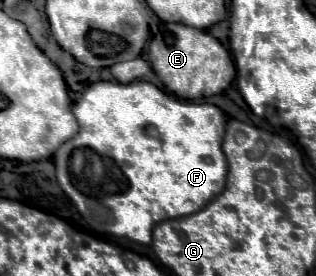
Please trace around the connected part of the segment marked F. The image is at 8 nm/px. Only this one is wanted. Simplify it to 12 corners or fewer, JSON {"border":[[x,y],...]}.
{"border":[[97,81],[53,155],[99,233],[151,243],[225,187],[227,117]]}

